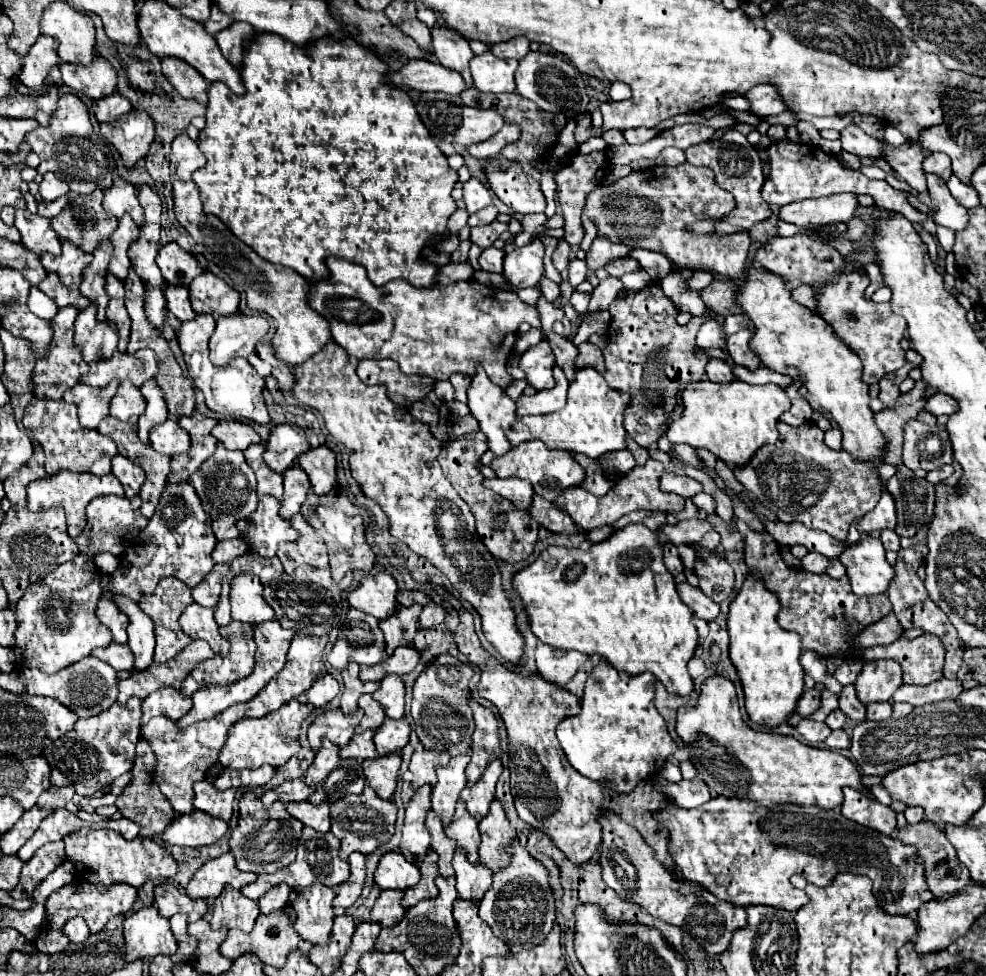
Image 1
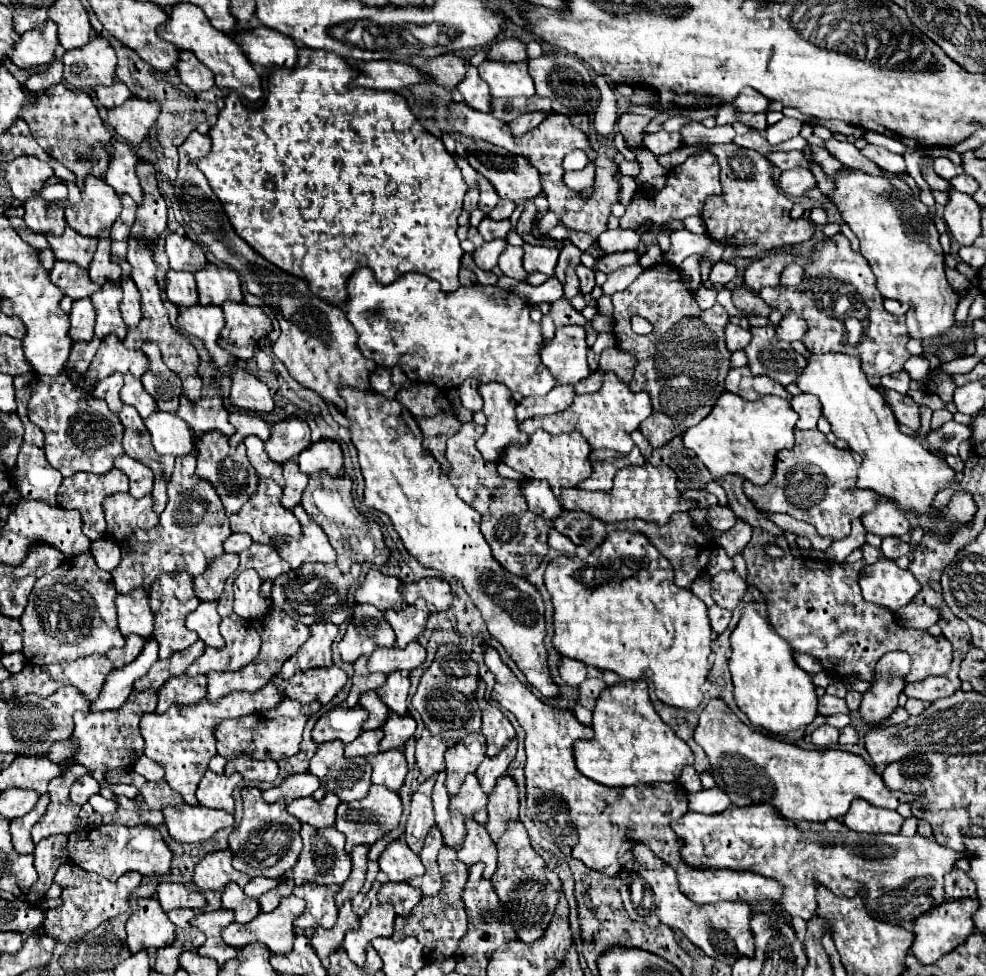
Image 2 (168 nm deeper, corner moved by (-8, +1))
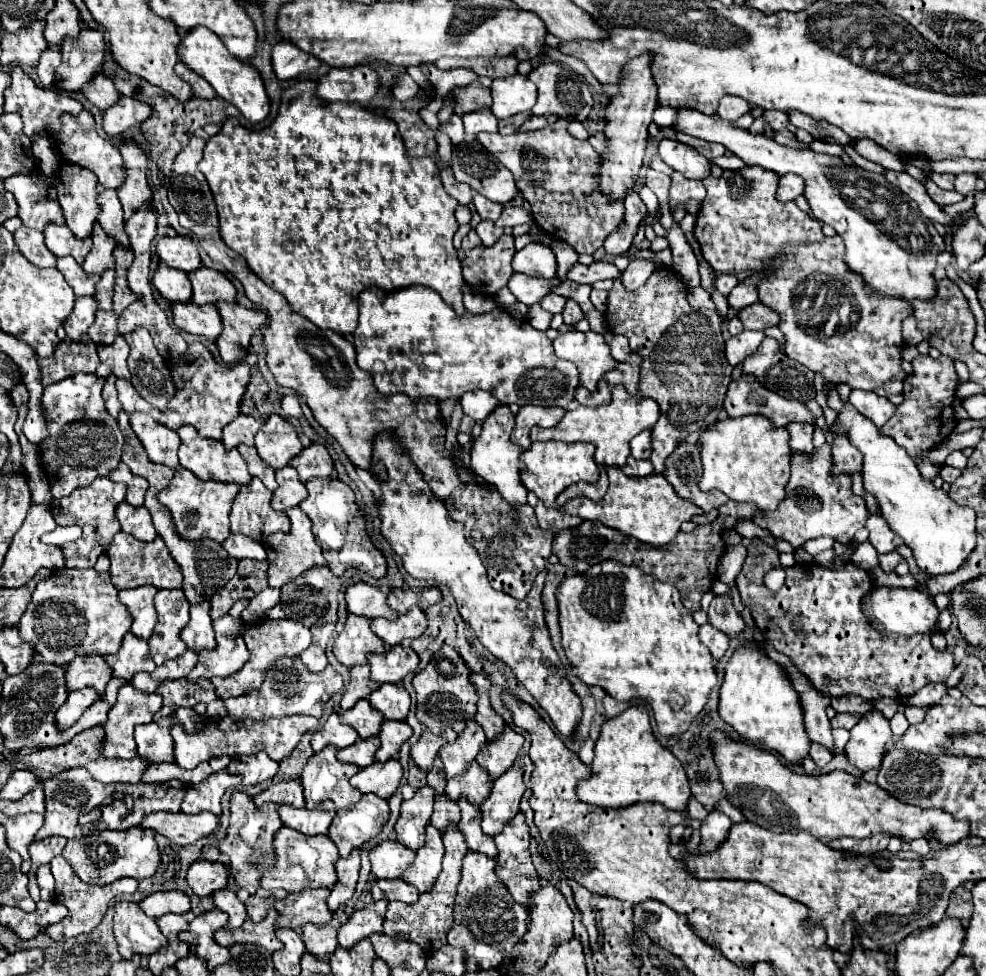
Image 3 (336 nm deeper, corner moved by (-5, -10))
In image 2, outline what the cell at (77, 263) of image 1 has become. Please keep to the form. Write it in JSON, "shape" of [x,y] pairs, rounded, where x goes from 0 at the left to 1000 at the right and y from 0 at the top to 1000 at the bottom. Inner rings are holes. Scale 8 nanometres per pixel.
{"shape":[[[66,233],[64,241],[50,239],[48,245],[52,249],[52,257],[56,259],[56,265],[74,267],[86,276],[94,267],[94,259],[98,255],[98,243],[82,243],[80,239],[74,239],[74,235]]]}

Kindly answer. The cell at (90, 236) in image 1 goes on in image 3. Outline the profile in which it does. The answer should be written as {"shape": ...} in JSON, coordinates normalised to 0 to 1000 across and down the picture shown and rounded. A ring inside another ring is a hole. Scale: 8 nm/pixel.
{"shape":[[[71,166],[61,168],[59,176],[59,207],[65,215],[67,232],[75,238],[75,242],[91,244],[97,223],[101,219],[101,209],[99,209],[99,197],[97,197],[99,184],[97,180]]]}

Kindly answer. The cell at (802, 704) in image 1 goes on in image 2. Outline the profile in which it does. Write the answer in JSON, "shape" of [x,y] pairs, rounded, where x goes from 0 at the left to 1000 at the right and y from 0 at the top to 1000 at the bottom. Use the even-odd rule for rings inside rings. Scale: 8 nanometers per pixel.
{"shape":[[[835,712],[831,714],[831,731],[833,733],[845,733],[845,731],[859,731],[861,733],[861,724],[857,720],[857,716],[851,716],[851,714],[845,714],[845,712]]]}

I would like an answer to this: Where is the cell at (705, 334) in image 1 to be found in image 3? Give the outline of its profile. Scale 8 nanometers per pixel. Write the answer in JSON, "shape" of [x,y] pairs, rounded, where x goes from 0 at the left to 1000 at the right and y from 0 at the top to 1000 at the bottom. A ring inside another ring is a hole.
{"shape":[[[755,338],[748,344],[740,344],[736,348],[736,367],[742,375],[751,373],[757,365],[761,365],[763,361],[769,359],[771,350],[775,348],[775,340],[763,340],[763,338]]]}

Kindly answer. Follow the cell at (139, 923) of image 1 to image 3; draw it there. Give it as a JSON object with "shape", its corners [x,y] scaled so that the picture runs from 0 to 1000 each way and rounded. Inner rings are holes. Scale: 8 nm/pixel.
{"shape":[[[138,924],[118,926],[116,959],[124,982],[132,982],[134,977],[152,980],[168,969],[168,961],[162,955],[158,943],[148,939]]]}

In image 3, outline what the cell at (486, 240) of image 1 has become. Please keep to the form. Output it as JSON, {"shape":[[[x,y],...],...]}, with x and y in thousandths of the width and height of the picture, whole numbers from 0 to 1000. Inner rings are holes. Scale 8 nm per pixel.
{"shape":[[[489,225],[483,232],[483,238],[485,238],[485,242],[487,242],[487,246],[489,246],[491,252],[499,252],[511,240],[511,236],[509,234],[503,234],[501,227],[497,227],[497,225]]]}

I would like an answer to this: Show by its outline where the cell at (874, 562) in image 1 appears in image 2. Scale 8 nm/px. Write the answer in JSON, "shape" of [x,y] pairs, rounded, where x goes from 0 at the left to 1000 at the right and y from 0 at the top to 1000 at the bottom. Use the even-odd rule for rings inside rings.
{"shape":[[[891,573],[889,577],[879,579],[873,585],[871,599],[877,616],[900,622],[906,628],[922,620],[934,606],[930,593],[922,585],[912,583],[904,573]]]}

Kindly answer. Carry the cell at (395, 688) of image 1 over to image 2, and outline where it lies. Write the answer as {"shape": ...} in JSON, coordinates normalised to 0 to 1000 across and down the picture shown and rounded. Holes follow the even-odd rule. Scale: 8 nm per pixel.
{"shape":[[[395,690],[390,702],[382,706],[382,714],[403,733],[413,733],[413,714],[415,714],[415,694],[411,690]]]}

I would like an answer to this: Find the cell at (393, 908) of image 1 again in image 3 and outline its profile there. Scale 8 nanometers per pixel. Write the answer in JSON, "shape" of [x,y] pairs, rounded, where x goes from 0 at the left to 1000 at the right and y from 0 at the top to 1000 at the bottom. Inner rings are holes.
{"shape":[[[408,900],[404,902],[381,902],[377,908],[377,922],[406,922],[412,926],[424,924],[424,912],[412,906]]]}

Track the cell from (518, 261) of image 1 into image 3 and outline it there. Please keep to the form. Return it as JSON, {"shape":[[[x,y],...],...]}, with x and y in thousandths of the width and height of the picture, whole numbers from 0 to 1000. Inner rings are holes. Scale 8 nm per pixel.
{"shape":[[[535,250],[521,260],[519,275],[533,283],[560,287],[564,283],[562,258],[550,250]]]}

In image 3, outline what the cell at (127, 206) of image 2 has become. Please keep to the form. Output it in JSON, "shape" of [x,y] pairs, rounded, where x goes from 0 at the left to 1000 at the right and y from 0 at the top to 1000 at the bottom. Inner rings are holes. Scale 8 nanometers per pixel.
{"shape":[[[108,195],[99,201],[99,207],[103,211],[103,217],[99,221],[101,232],[108,240],[112,240],[122,252],[132,252],[130,242],[126,238],[126,223],[124,223],[124,209],[118,201],[118,195]]]}

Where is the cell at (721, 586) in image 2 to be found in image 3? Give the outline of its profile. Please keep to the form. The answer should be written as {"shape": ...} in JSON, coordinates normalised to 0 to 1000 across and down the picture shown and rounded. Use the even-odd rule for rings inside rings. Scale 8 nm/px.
{"shape":[[[738,609],[724,611],[724,615],[720,617],[720,623],[718,623],[718,633],[720,633],[720,639],[724,643],[736,648],[738,652],[753,648],[755,641],[757,641]]]}

